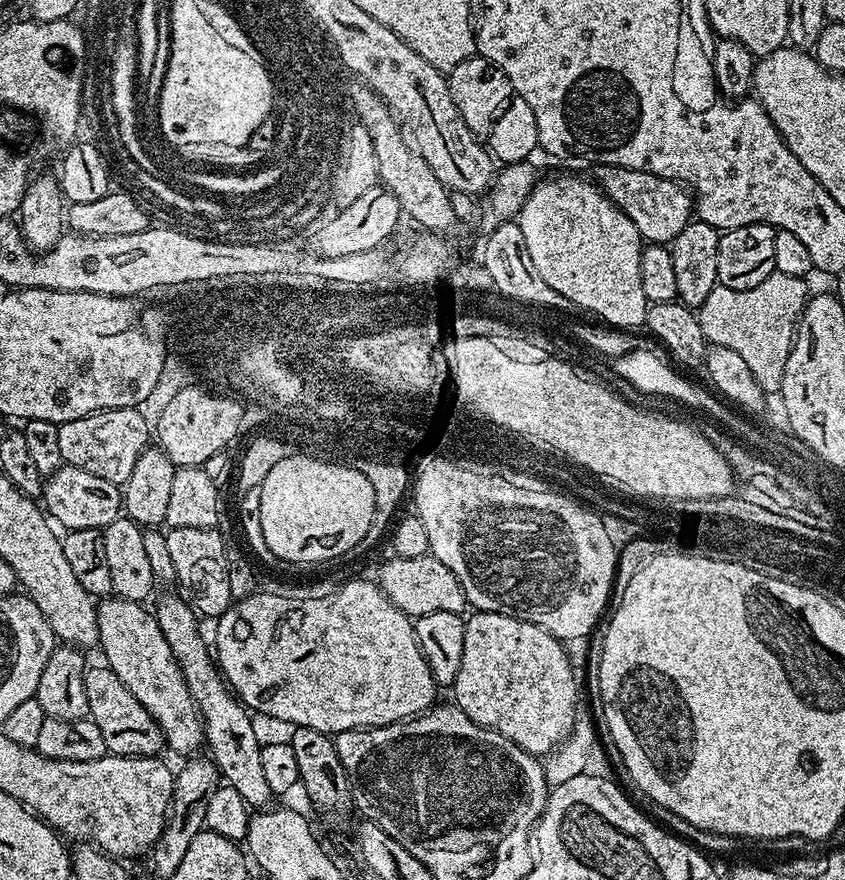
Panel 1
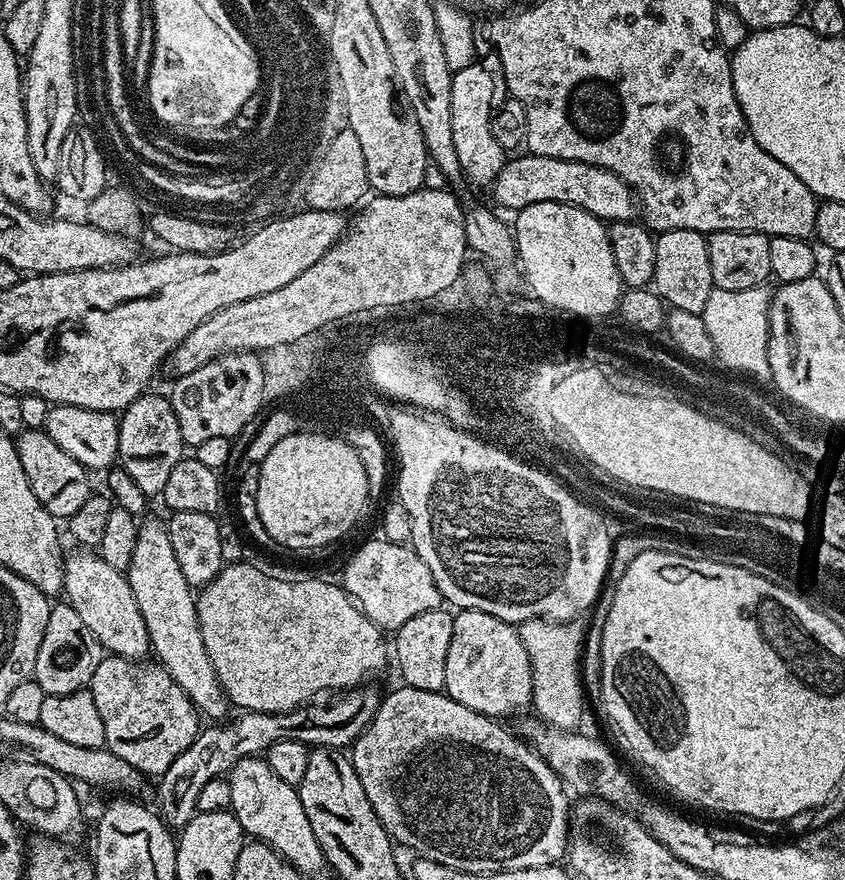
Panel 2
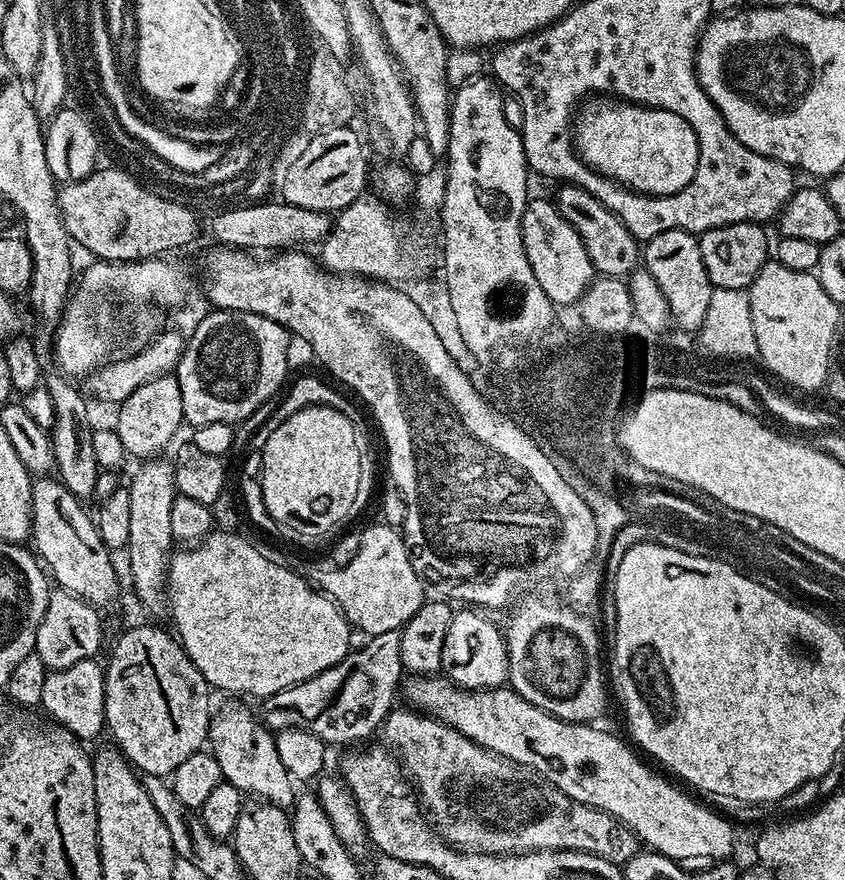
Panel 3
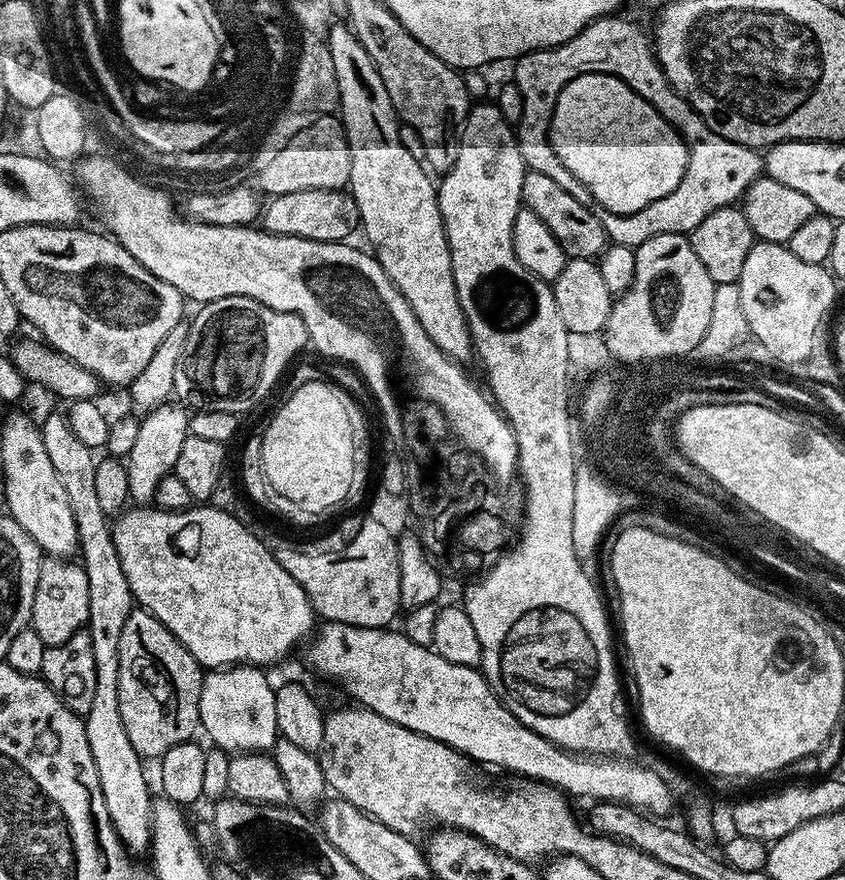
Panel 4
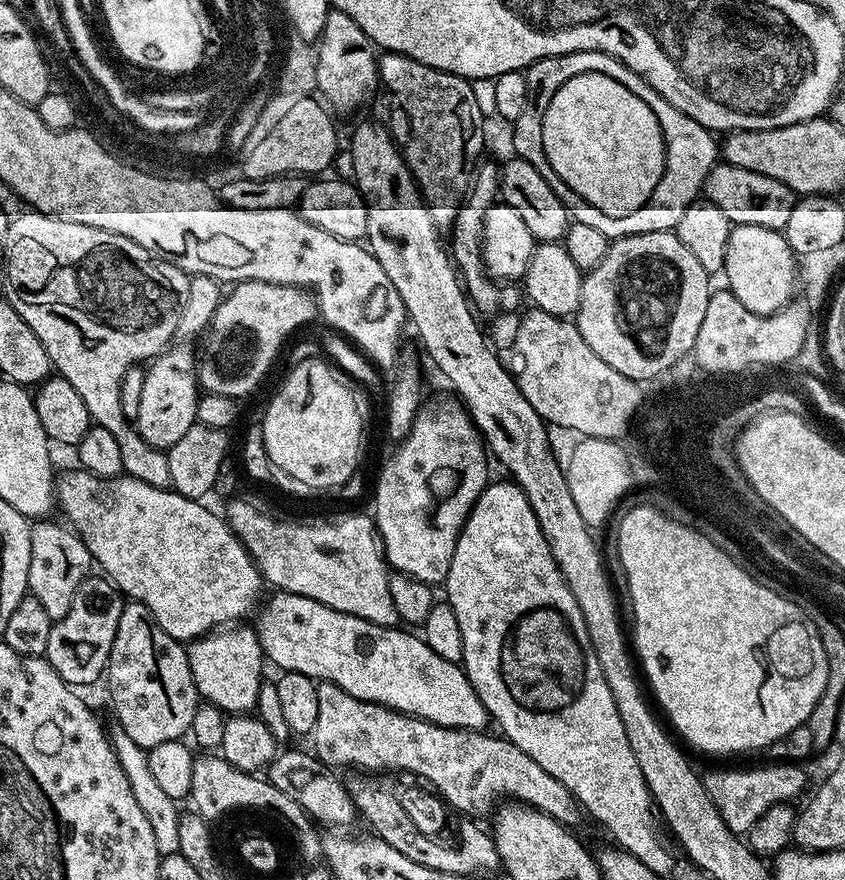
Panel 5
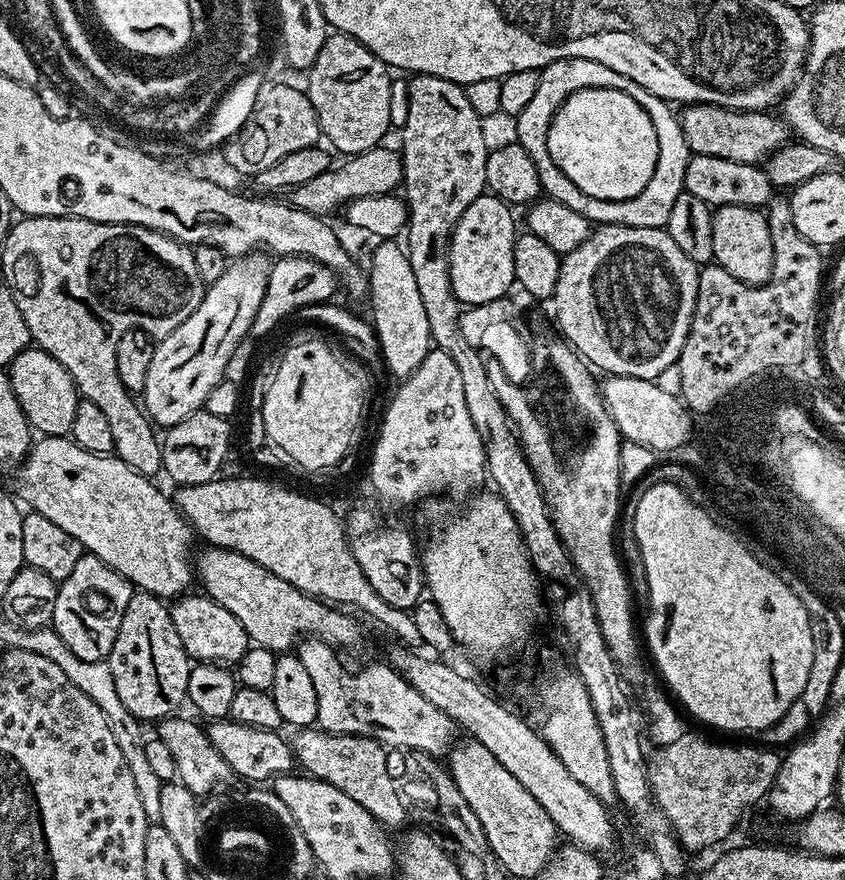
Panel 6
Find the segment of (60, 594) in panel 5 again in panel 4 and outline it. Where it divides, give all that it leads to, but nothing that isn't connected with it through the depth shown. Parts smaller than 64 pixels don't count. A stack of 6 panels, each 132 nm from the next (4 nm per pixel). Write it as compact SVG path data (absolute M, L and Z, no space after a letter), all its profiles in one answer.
M59 556L41 559L30 627L38 634L38 638L42 638L45 646L58 646L66 642L66 638L81 631L88 623L89 610L90 586L86 586L86 570L83 564L75 559Z

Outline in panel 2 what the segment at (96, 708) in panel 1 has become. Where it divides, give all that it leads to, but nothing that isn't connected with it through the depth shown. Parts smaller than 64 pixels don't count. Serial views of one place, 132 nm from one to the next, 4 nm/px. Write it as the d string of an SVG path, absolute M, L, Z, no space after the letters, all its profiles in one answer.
M105 655L94 670L90 691L102 718L102 730L106 730L106 747L145 777L159 778L202 731L202 717L168 671L159 663L148 663Z

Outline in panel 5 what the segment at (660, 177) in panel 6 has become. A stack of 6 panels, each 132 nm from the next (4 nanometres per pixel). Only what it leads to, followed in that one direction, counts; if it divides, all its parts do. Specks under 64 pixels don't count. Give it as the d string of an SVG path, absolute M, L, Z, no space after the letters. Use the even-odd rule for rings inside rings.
M571 52L561 56L542 58L526 69L524 77L526 78L526 106L522 109L522 114L519 118L511 125L512 148L516 151L513 153L519 159L530 162L530 166L534 166L534 170L538 170L538 174L542 174L542 178L546 178L546 182L550 182L550 190L554 190L554 194L558 194L560 201L568 207L571 219L575 223L582 226L591 226L594 230L606 234L609 241L617 240L623 236L633 236L634 234L675 230L678 226L678 221L682 218L682 214L686 214L688 207L697 203L698 197L703 193L709 167L717 163L717 137L709 129L702 127L698 122L694 122L674 106L670 106L670 102L666 102L666 98L662 98L662 94L658 94L658 90L651 88L642 77L634 74L634 70L630 70L622 62L618 62L618 58L614 58L610 54ZM583 72L604 74L608 78L620 82L622 86L626 86L626 89L630 90L631 94L636 94L638 98L642 98L647 106L650 106L650 110L654 112L654 117L657 118L664 137L671 143L672 140L676 143L676 149L672 148L670 154L665 158L664 173L655 186L653 193L650 194L649 200L644 205L639 206L638 210L632 214L627 214L626 217L611 217L604 214L597 207L592 206L586 198L576 194L554 172L554 167L550 166L550 162L546 158L546 152L543 150L543 115L546 114L546 108L549 106L550 100L554 98L555 92L560 87L565 86L566 82Z

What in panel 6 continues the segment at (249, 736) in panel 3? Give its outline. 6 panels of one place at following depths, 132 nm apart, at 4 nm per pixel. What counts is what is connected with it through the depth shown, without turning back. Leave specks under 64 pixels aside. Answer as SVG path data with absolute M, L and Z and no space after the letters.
M206 594L192 595L181 595L170 608L174 630L178 630L178 638L182 638L182 646L188 657L205 664L239 664L250 647L246 630L242 630L242 622L238 622L238 618L234 618L234 614L226 610L226 606L218 606L218 602L214 602Z

